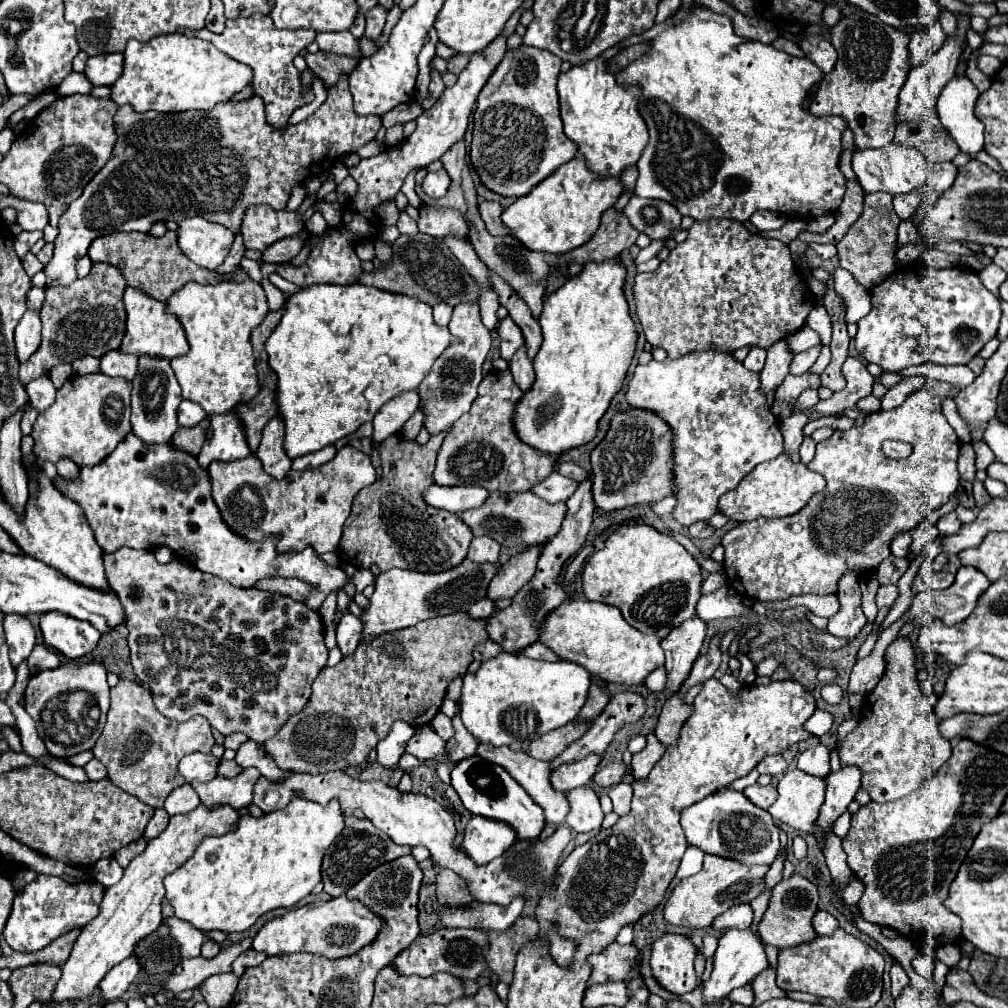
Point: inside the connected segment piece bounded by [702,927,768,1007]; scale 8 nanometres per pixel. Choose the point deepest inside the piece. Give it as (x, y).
(740, 956)

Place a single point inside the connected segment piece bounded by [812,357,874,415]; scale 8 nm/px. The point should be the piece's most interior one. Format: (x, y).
(859, 382)

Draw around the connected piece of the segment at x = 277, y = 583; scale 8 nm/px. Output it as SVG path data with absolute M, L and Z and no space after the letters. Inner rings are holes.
M268 577L268 579L260 579L254 587L256 589L262 589L262 591L272 591L272 593L288 595L294 601L306 599L306 591L310 591L310 587L306 587L306 583L298 583L298 579L288 579L288 577Z

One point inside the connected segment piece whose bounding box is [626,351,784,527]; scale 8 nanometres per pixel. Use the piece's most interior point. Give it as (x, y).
(722, 427)

